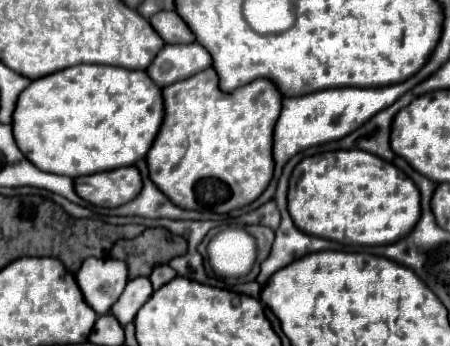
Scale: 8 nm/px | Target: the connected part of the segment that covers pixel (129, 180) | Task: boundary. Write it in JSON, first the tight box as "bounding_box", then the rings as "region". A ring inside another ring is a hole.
{"bounding_box":[74,168,142,208],"region":[[[114,168],[108,172],[98,172],[82,178],[74,178],[76,194],[102,208],[116,208],[138,196],[142,190],[142,178],[138,168]]]}

